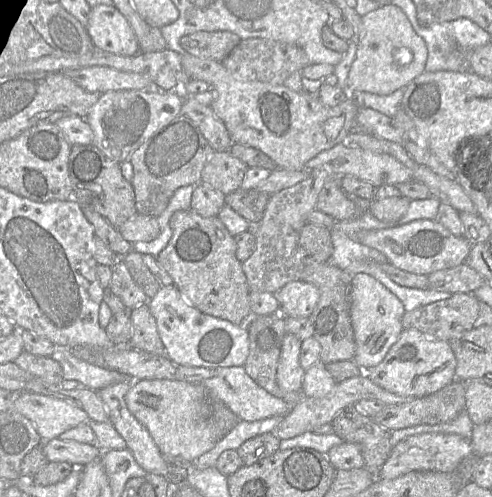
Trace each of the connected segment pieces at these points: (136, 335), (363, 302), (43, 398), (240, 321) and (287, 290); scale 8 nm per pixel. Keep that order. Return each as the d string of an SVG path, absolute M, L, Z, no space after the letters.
M143 304L129 309L128 314L132 324L130 347L158 356L165 356L165 347L158 334L156 321L150 313L148 305Z
M358 273L352 276L349 289L350 317L356 344L353 361L365 372L377 366L398 340L405 309L400 299L372 276Z
M26 390L13 394L16 409L33 423L43 441L89 421L86 412L64 400Z
M191 209L173 213L170 218L172 236L167 246L156 257L160 266L170 275L182 297L204 314L227 320L235 325L245 325L253 317L249 286L242 263L236 256L236 243L221 220L216 217L205 218Z
M297 279L275 293L275 298L284 317L308 319L320 300L320 292L314 285Z

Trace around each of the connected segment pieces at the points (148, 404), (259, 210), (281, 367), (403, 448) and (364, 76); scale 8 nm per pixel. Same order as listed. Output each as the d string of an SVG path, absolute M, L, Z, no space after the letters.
M166 379L133 381L125 394L125 403L130 413L147 429L163 456L194 463L220 441L212 428L210 396L202 384Z
M238 190L225 196L225 204L246 219L258 224L264 215L270 195L256 190Z
M287 333L282 341L276 380L285 392L302 392L305 370L300 365L301 340Z
M426 432L410 435L392 447L376 477L380 480L391 480L411 471L452 472L471 453L471 440L458 434Z
M381 5L361 17L362 29L357 40L355 60L347 80L351 92L389 95L405 88L426 71L428 51L423 39L413 30L402 10L393 5Z

